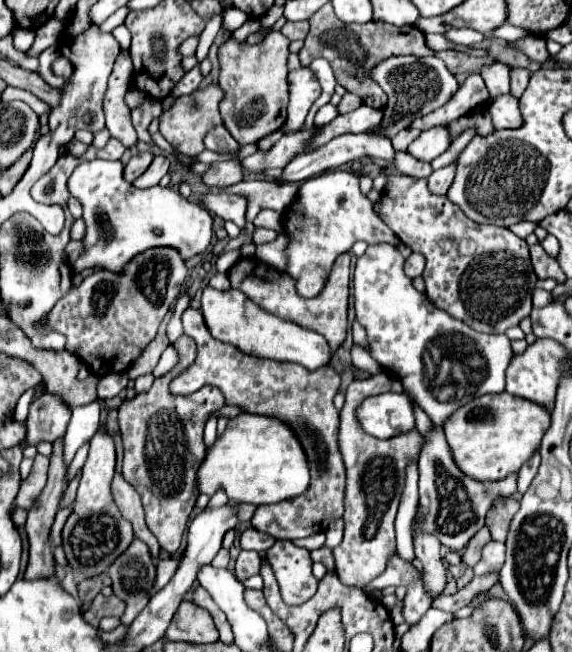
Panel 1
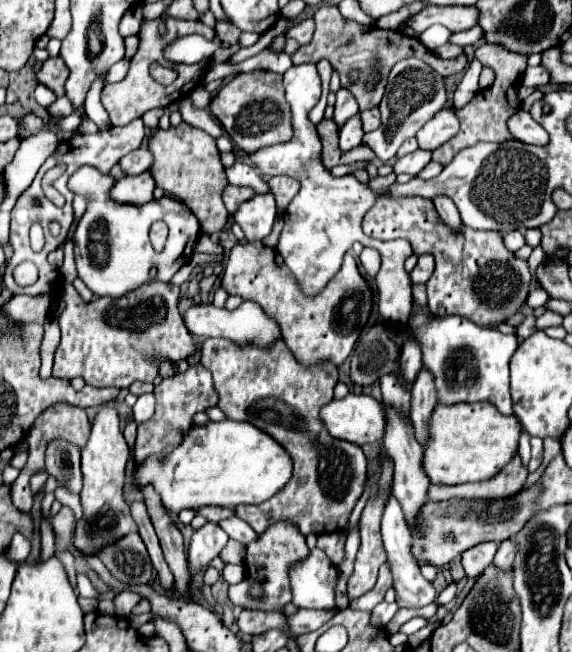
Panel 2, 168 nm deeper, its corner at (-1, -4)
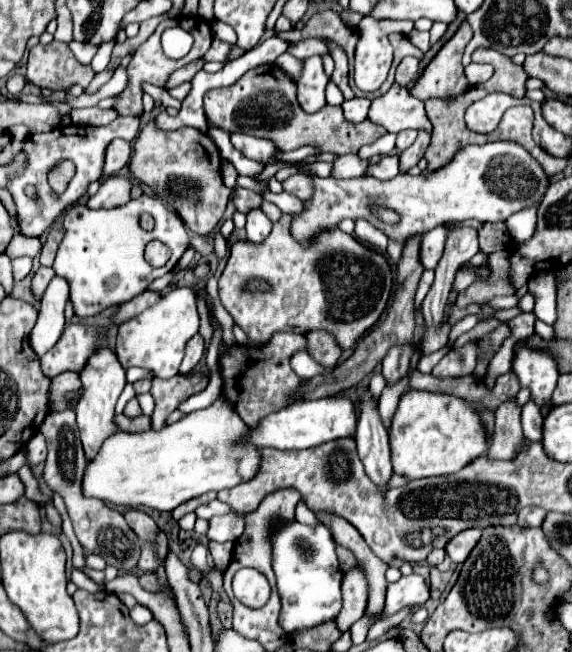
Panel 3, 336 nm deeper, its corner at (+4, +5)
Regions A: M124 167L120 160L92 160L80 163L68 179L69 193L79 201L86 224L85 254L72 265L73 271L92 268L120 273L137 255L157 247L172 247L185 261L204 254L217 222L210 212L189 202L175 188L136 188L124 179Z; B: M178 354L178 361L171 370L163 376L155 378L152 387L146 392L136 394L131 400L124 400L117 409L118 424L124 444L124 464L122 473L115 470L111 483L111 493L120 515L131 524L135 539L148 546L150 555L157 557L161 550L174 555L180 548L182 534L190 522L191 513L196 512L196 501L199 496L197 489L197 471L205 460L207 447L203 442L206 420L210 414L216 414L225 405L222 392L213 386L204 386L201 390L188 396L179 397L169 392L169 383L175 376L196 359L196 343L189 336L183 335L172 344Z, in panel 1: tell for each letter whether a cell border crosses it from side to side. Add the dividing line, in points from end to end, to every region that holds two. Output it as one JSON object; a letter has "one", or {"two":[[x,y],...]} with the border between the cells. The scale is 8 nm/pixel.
{"A":"one","B":{"two":[[122,473],[123,477],[140,496],[145,524],[162,549]]}}

